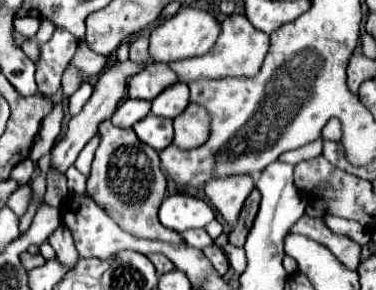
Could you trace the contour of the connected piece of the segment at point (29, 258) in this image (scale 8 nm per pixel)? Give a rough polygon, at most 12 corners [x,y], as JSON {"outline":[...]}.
{"outline":[[21,253],[21,263],[27,271],[44,265],[41,254]]}

